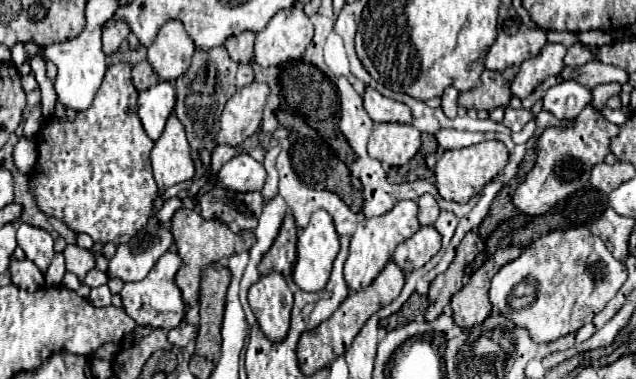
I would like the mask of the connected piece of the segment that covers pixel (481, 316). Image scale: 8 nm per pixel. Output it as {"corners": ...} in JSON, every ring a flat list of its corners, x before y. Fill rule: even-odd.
{"corners":[[503,247,497,249,479,271,475,271,469,279,469,283,451,299,453,307,453,319,459,327,471,329,475,325,481,325,489,313,491,313,491,301,489,301,489,283,493,275,509,261,517,259,523,253,521,247]]}

